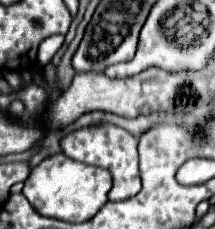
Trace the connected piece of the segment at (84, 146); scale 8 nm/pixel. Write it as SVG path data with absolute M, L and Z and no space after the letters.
M101 124L91 126L85 130L77 130L73 134L67 134L61 140L63 152L83 164L93 164L107 168L113 174L113 188L109 192L109 200L125 200L133 198L141 190L141 178L139 178L139 160L137 160L137 138L131 136L127 130L113 126L113 124Z

